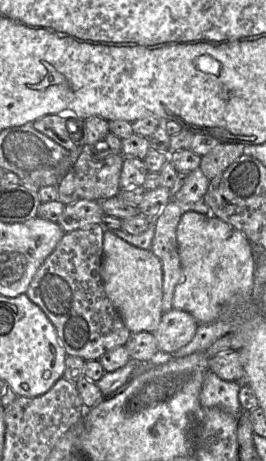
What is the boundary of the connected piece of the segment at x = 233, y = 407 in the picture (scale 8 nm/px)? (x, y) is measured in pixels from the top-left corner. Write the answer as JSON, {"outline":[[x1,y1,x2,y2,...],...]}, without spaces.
{"outline":[[208,371,199,396,202,408,217,407,238,418,243,411,238,400,241,384,243,383,222,380]]}

